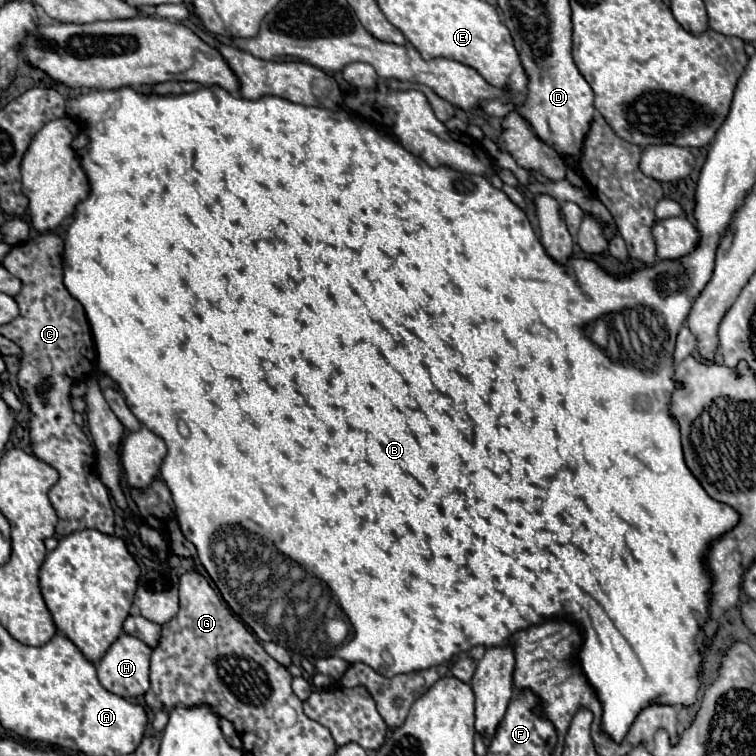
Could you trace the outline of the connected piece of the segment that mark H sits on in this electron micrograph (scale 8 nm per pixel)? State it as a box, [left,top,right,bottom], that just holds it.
[98,633,152,699]

